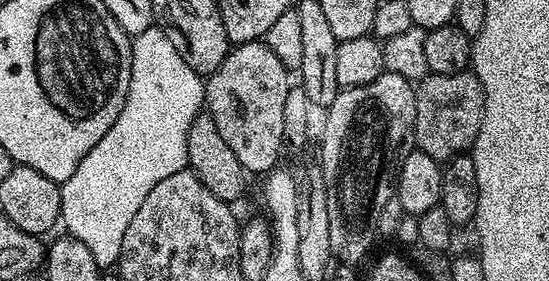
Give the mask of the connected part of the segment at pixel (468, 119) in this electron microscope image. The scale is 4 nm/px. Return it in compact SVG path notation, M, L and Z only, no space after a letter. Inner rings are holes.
M469 69L450 75L429 73L416 84L415 90L417 92L417 116L413 133L416 146L420 151L438 161L448 161L457 155L466 154L470 150L469 146L474 146L477 143L479 125L483 117L485 94L483 93L483 85L477 80L477 76Z

